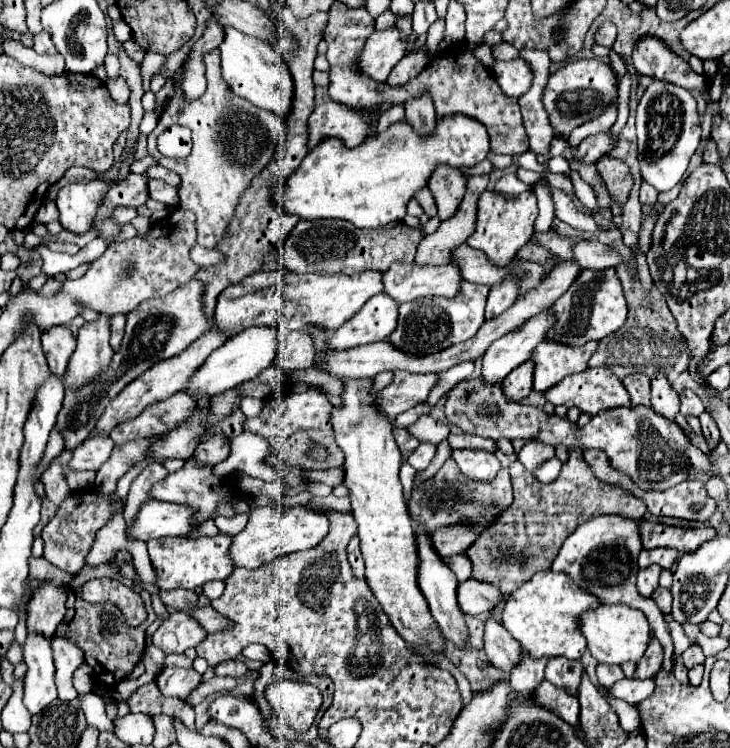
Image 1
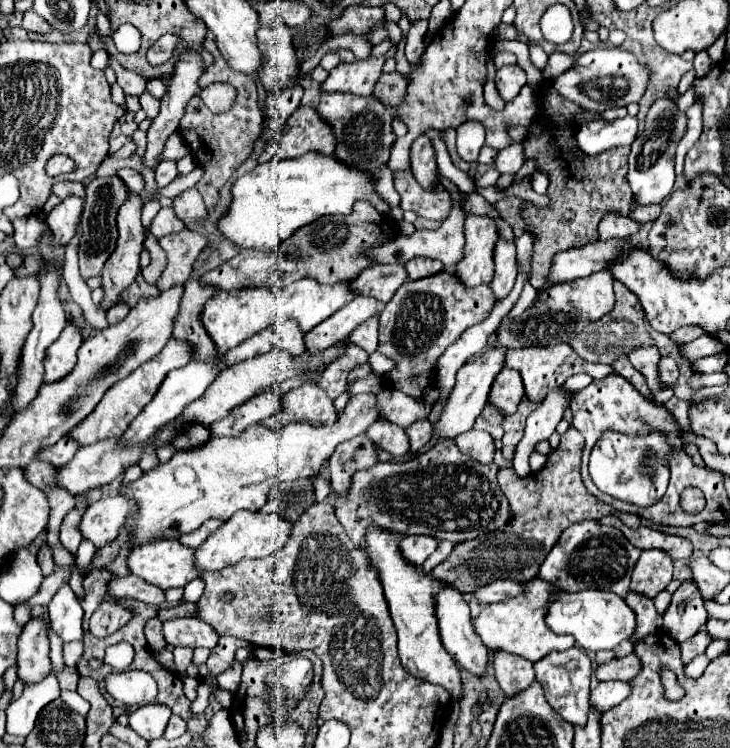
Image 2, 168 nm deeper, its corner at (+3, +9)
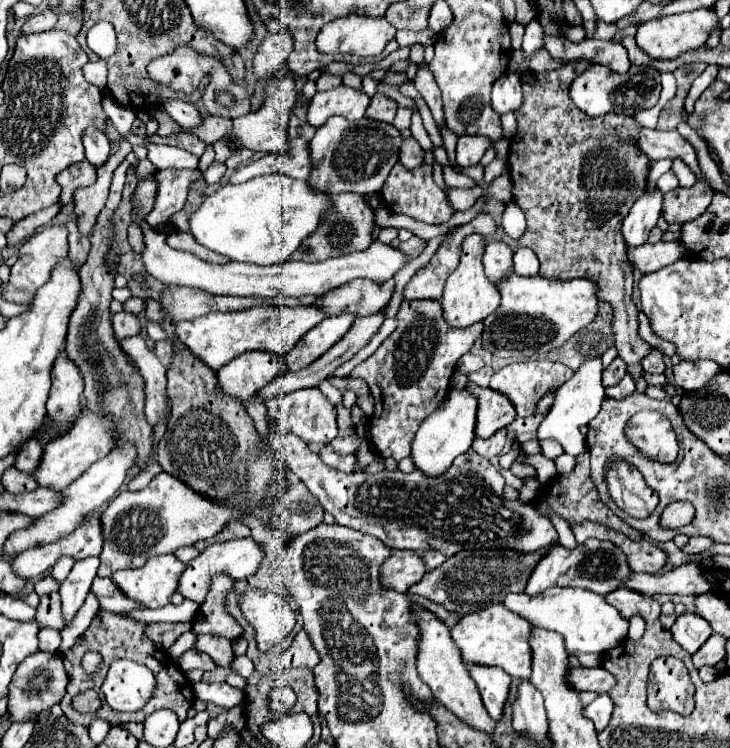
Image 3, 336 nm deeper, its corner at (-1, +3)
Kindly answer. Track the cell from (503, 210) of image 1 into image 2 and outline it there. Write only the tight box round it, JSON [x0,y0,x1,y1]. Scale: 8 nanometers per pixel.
[455,214,499,284]

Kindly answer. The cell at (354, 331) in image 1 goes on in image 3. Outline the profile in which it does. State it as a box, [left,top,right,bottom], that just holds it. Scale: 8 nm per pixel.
[283,314,355,372]

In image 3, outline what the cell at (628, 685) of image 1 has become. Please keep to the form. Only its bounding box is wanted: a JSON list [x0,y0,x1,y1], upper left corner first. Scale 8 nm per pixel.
[583,694,613,732]

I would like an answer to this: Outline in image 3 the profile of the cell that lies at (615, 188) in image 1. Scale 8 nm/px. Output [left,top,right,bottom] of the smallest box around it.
[507,60,651,364]

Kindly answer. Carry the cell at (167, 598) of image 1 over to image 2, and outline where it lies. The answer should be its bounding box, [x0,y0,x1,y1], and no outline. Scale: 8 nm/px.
[109,576,165,604]

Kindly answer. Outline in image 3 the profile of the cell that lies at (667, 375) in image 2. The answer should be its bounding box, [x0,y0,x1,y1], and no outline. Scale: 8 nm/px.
[641,348,665,374]

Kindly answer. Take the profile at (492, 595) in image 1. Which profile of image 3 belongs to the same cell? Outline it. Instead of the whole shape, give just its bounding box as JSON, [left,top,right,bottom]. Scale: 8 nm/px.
[503,588,629,654]

